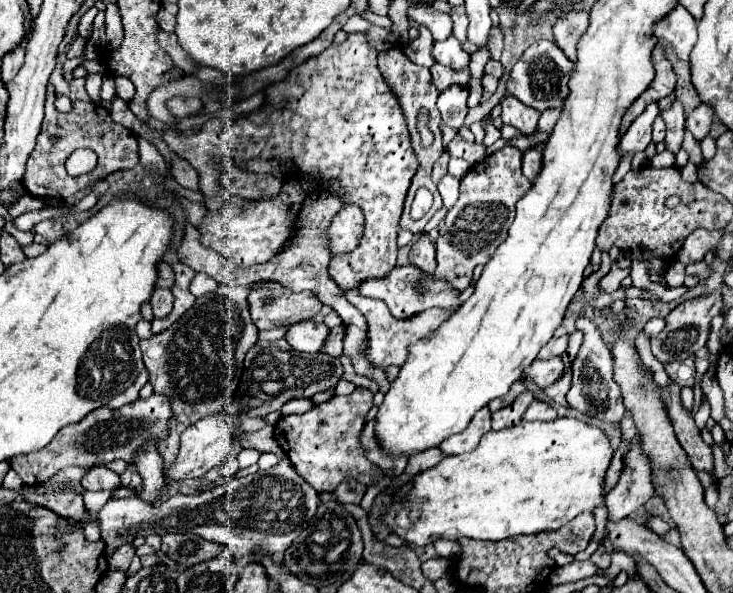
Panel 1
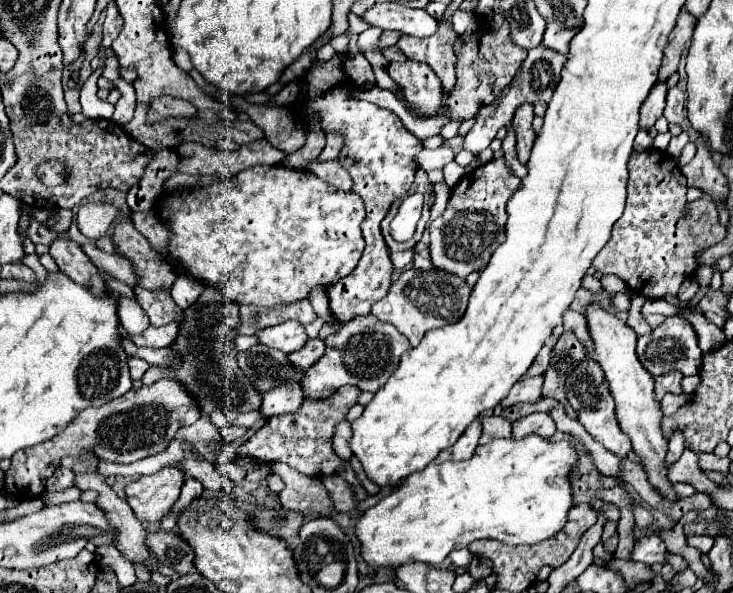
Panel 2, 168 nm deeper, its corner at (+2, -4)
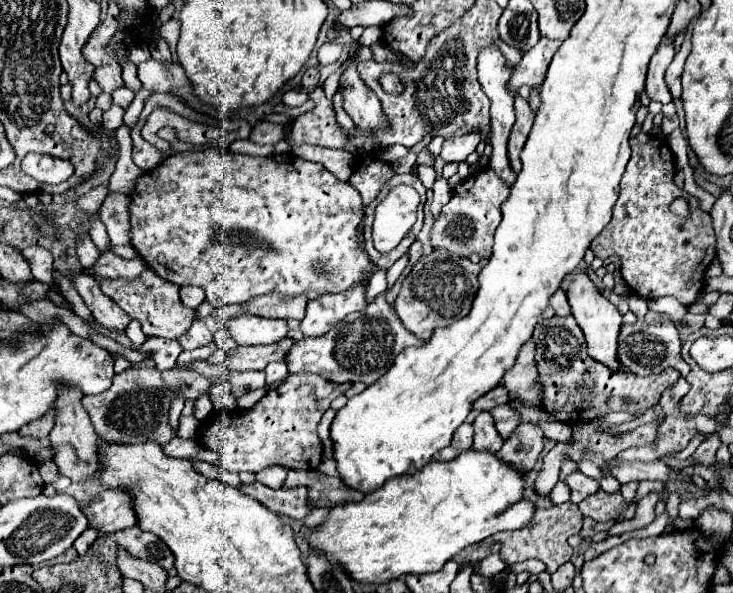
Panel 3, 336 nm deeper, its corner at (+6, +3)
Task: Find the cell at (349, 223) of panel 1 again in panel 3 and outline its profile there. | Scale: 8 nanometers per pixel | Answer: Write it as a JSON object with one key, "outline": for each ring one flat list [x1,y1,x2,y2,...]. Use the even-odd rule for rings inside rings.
{"outline":[[215,149,205,151,185,151,179,153,165,163,157,165,155,169,143,173,137,179,135,191,131,193,131,225,133,235,131,243,135,251,141,255,141,259,163,279,175,283,175,285,197,285,203,287,207,293,207,301,215,307,231,305,231,303,245,303,251,297,265,295,265,293,279,293,281,297,295,297,305,295,307,299,317,299,325,293,339,293,345,291,357,283,361,283,369,273,373,273,373,263,369,261,367,253,361,249,361,243,357,239,357,225,363,217,363,201,355,187,351,187,345,181,339,181,333,173,329,173,321,163,299,159,291,153,283,155,269,155,269,157,251,157,251,155,237,155,237,153,219,153]]}

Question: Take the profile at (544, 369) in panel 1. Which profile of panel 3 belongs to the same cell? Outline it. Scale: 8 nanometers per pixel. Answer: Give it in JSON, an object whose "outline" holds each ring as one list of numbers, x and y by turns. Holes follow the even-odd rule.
{"outline":[[497,385,489,393,485,393,481,399,477,399,475,405,473,405,473,409,477,409,477,411,489,411,489,409,493,409,497,405,503,405,503,403,509,403,509,391,505,389,505,385]]}

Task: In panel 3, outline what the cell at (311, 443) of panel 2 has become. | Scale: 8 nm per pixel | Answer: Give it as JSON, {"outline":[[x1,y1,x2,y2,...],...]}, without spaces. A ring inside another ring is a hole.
{"outline":[[289,375,281,385,271,389,253,409,245,411,243,415,235,417,231,425,219,427,219,419,213,421,213,413,209,419,203,421,199,429,199,441,207,447,219,453,220,459,213,463,225,471,239,473,239,471,251,471,257,473,269,465,283,465,287,469,303,469,303,471,313,471,319,467,321,457,323,457,323,445,317,433,317,425,323,417,323,413,331,407,331,401,343,395,351,383,329,383,327,379,321,379,319,375]]}

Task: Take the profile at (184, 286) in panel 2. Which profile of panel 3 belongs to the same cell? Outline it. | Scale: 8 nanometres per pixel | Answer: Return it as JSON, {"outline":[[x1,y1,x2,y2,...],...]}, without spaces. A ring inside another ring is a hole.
{"outline":[[181,287,179,295,181,295,183,305,187,305,191,309,199,307,205,301,205,291,201,291,201,287]]}

